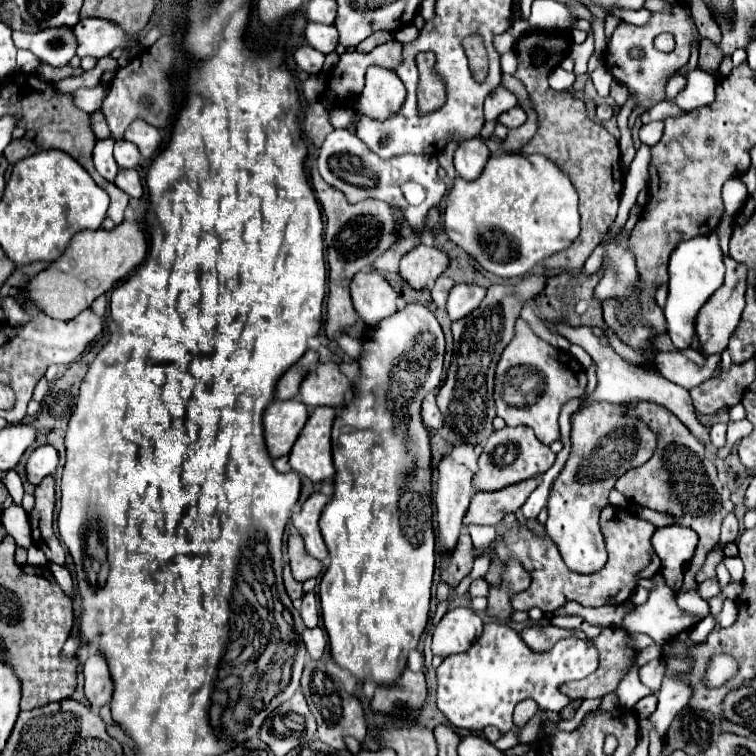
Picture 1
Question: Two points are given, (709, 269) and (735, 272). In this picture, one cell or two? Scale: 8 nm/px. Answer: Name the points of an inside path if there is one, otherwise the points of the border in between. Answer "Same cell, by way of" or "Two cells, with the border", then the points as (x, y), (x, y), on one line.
Two cells, with the border (696, 337), (695, 322), (700, 309), (724, 282), (726, 266), (723, 258), (725, 256)

